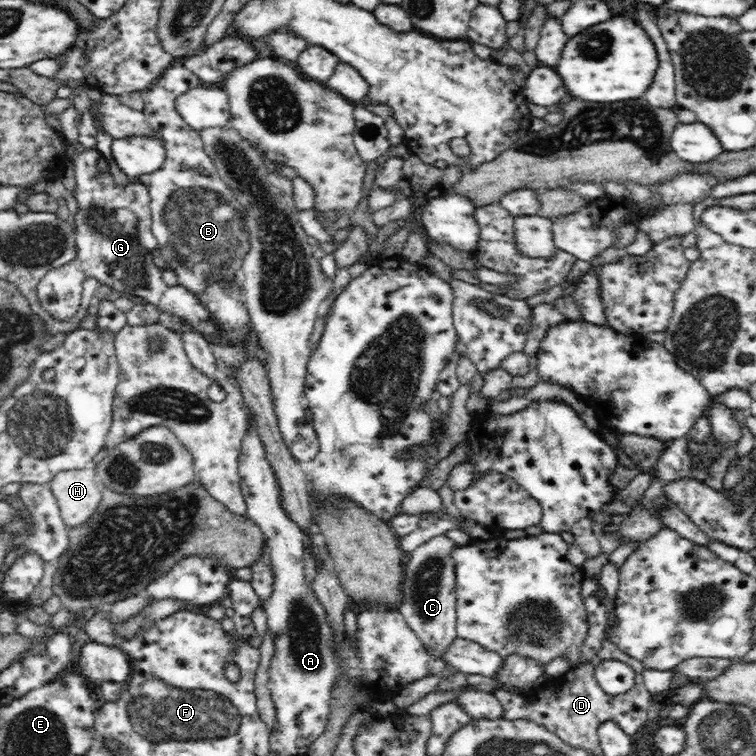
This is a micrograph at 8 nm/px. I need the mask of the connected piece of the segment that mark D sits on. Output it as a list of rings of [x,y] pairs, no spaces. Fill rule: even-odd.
[[[603,640],[603,645],[596,652],[596,656],[590,659],[581,668],[571,669],[559,675],[552,677],[552,682],[547,685],[531,688],[524,694],[512,694],[504,691],[494,691],[493,696],[502,705],[502,716],[506,720],[526,719],[534,724],[539,724],[552,734],[559,736],[564,743],[572,747],[582,748],[588,753],[594,755],[598,750],[598,728],[606,721],[614,721],[624,730],[625,734],[631,735],[638,732],[638,728],[643,726],[648,720],[647,709],[653,700],[653,694],[650,693],[643,682],[644,665],[640,660],[628,657],[620,653],[611,642]],[[604,660],[618,660],[630,666],[635,673],[635,684],[624,694],[607,694],[598,685],[595,680],[595,669]]]

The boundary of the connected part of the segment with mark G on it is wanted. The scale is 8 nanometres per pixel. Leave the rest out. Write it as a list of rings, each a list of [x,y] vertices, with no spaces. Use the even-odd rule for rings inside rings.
[[[80,148],[70,160],[74,170],[72,197],[78,204],[78,213],[72,216],[70,223],[75,229],[79,256],[44,275],[37,288],[40,305],[59,320],[74,318],[81,304],[84,280],[95,278],[110,286],[116,295],[140,296],[158,306],[161,312],[176,314],[196,332],[211,333],[216,327],[208,321],[210,315],[192,291],[180,284],[168,286],[162,279],[162,269],[154,261],[157,239],[151,231],[153,215],[148,189],[135,181],[128,187],[119,186],[109,169],[111,159],[95,148]]]

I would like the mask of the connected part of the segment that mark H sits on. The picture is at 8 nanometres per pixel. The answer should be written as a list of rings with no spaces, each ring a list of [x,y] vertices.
[[[91,467],[82,470],[60,471],[48,485],[56,497],[63,523],[70,529],[89,522],[102,502],[102,489]]]

